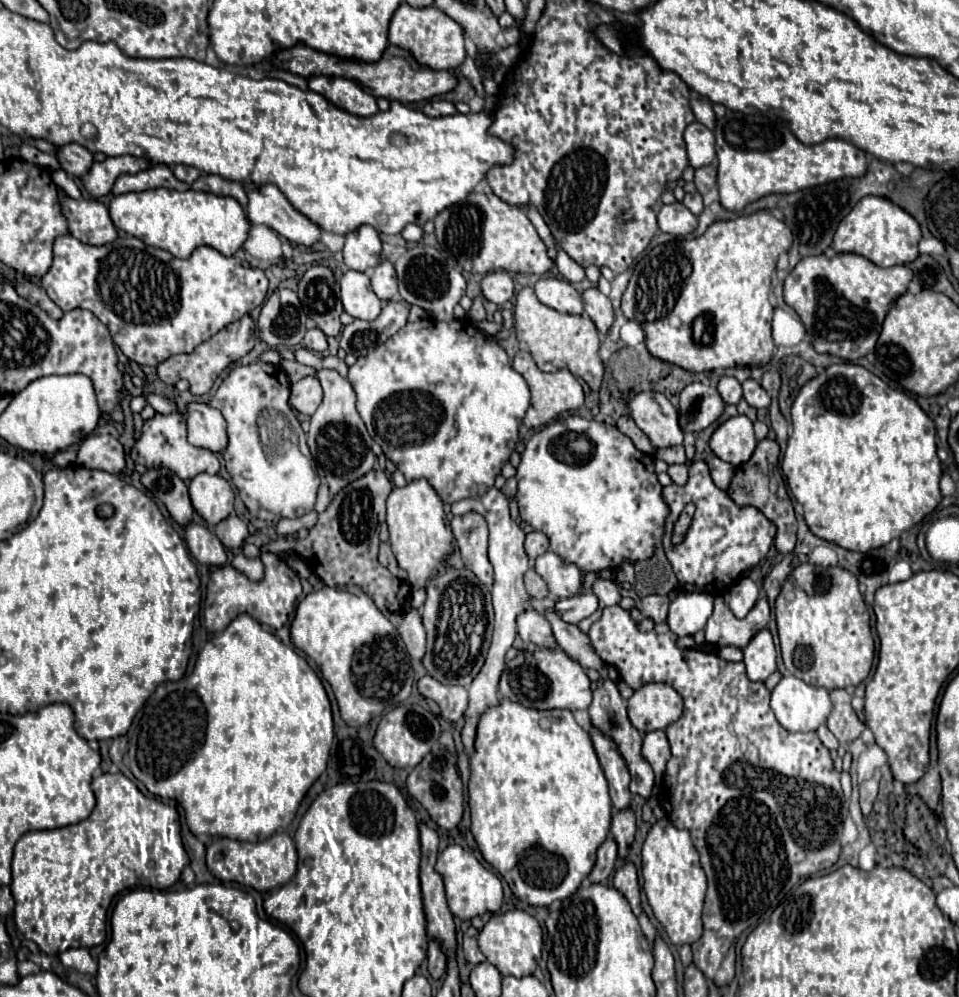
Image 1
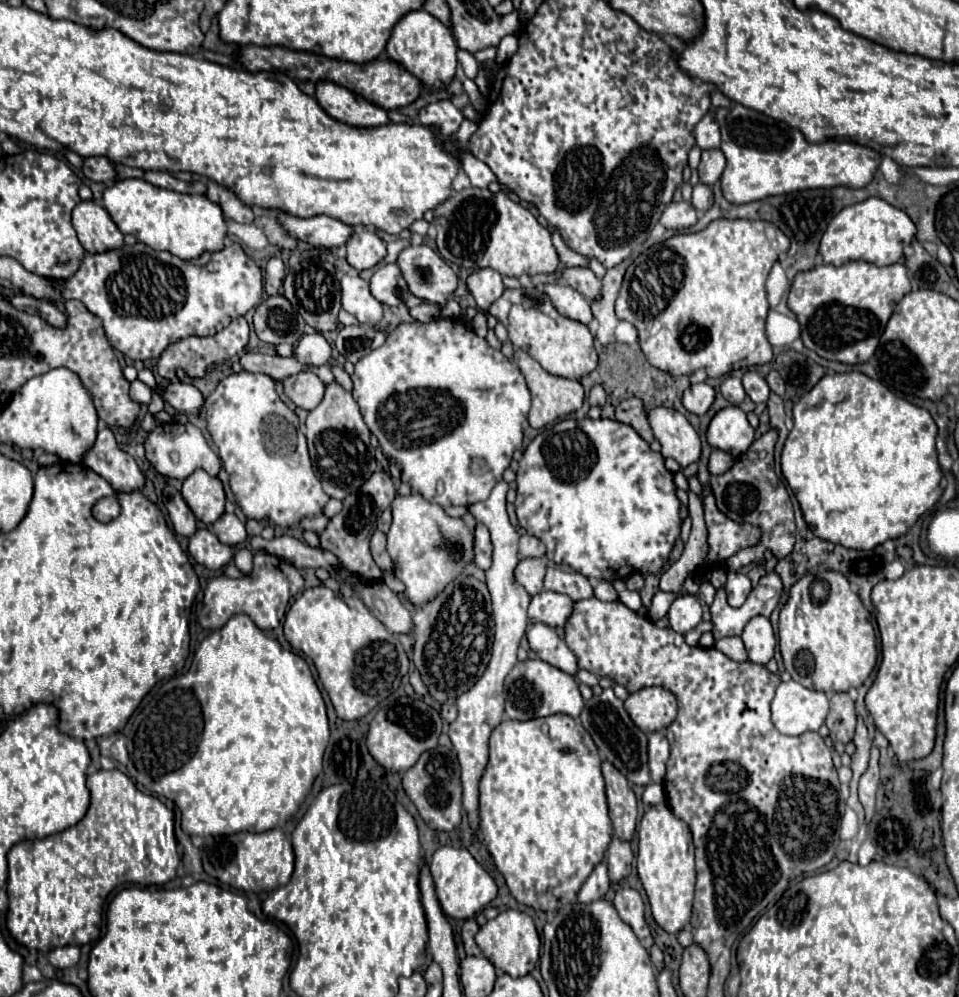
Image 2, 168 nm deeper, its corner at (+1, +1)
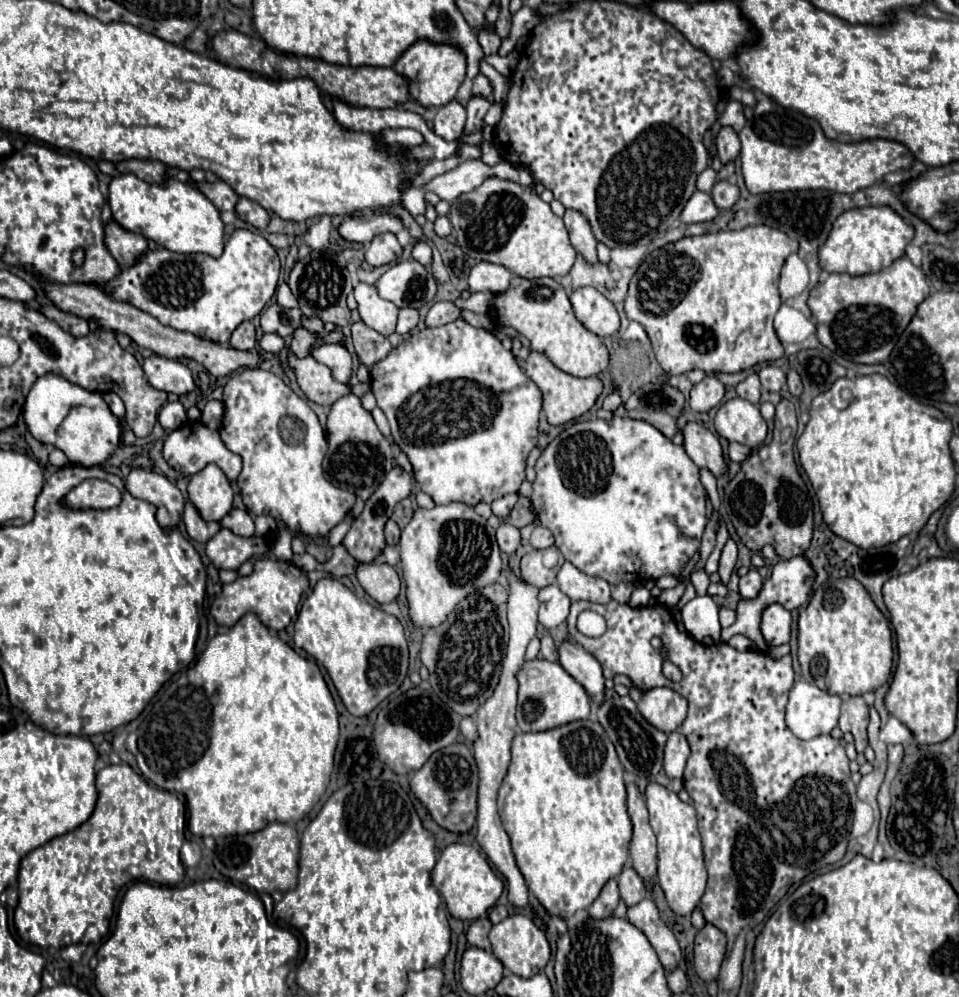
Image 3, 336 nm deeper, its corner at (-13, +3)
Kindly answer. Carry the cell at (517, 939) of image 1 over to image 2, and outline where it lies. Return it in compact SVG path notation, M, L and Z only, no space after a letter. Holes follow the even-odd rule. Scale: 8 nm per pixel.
M505 910L497 918L489 920L485 926L479 928L475 942L481 948L481 952L485 954L485 958L497 970L509 974L511 978L527 976L539 960L539 946L541 946L539 934L535 930L533 920L527 914L523 914L521 910Z

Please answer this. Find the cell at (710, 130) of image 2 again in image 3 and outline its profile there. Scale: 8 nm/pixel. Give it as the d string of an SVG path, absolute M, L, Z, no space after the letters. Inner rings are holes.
M727 102L725 110L719 116L719 124L721 126L731 126L735 128L735 132L739 132L745 124L745 116L743 116L743 106L739 102Z

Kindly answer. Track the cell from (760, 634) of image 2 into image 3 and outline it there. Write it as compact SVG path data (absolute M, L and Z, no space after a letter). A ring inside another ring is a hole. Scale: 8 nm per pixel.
M771 604L763 610L763 620L761 620L761 634L767 642L767 646L781 646L789 642L791 634L791 614L779 606Z

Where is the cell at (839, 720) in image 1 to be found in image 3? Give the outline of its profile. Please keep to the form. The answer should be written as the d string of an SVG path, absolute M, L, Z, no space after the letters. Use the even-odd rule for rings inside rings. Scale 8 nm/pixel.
M847 696L841 704L839 726L843 732L851 732L855 738L857 752L863 752L867 746L867 724L869 724L869 706L861 696Z

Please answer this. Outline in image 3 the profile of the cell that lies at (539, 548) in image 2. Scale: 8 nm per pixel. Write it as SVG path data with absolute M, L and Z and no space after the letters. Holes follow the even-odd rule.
M535 526L533 534L531 534L531 546L533 548L549 548L549 546L553 546L553 534L543 526Z

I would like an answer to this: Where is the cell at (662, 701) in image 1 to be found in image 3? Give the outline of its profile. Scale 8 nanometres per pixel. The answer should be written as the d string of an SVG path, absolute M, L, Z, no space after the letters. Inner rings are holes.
M671 688L647 690L637 706L643 718L665 734L677 730L687 716L687 700Z

